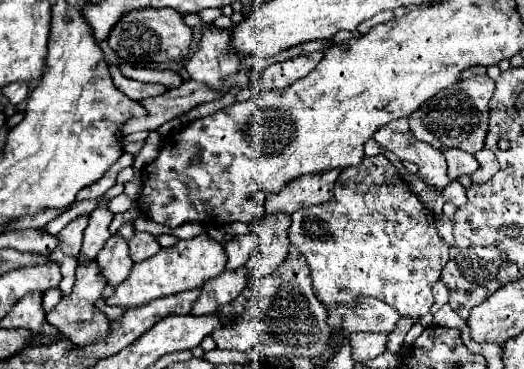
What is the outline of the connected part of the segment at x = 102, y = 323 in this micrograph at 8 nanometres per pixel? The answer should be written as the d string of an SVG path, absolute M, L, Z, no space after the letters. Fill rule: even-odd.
M96 262L78 266L76 270L76 284L72 288L72 294L62 298L58 302L58 306L46 316L46 320L56 326L68 340L72 340L76 346L90 346L96 342L102 342L108 338L110 334L110 324L108 318L94 306L96 300L102 296L102 290L106 286L106 280L98 274L98 266Z

